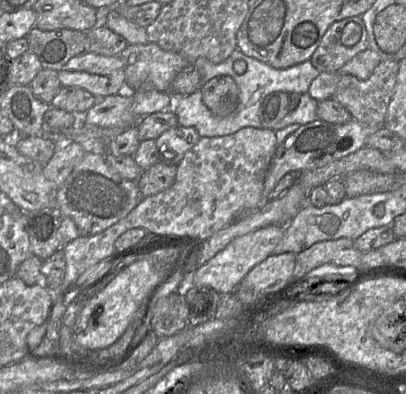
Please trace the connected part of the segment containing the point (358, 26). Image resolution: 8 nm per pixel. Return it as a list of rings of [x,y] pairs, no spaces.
[[[360,16],[332,23],[309,61],[320,72],[339,73],[356,54],[368,49],[367,32]]]

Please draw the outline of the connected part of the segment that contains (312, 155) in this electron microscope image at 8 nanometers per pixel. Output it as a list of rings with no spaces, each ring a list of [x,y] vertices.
[[[316,119],[313,122],[301,125],[276,149],[264,181],[261,206],[269,202],[270,192],[288,172],[317,169],[354,153],[366,146],[367,138],[378,128],[364,125],[355,119],[347,123],[329,123]]]

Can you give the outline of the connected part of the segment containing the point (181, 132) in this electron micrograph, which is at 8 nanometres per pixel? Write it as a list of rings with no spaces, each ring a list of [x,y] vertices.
[[[177,126],[166,130],[155,140],[160,161],[177,166],[199,139],[197,130],[192,127]]]

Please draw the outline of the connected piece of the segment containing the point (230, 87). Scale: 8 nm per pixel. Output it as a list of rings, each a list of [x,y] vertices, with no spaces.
[[[217,76],[200,88],[202,101],[217,117],[233,113],[239,103],[239,89],[230,76]]]

